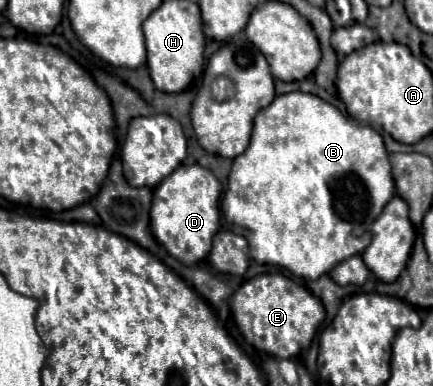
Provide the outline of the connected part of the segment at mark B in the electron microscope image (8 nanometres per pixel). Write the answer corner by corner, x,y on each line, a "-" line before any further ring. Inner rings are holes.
293,91
293,93
287,93
287,95
277,95
275,101
269,107
265,107
263,111
259,111
259,115
255,117
249,147
233,159
233,167
231,167
231,173
229,173
229,189
221,199
221,211
225,215
225,221
229,223
231,231
237,233
237,235
243,235
247,239
251,259
255,259
261,265
285,267
287,271
291,271
293,275
303,277
303,279
319,279
321,275
329,273
331,267
335,267
343,259
349,259
349,257
361,253
363,247
367,247
367,243
371,243
369,225
379,217
379,211
383,211
383,207
387,205
387,199
391,199
393,195
395,195
395,183
393,183
393,177
391,177
389,155
385,151
381,135
373,127
345,117
337,107
319,99
317,95

